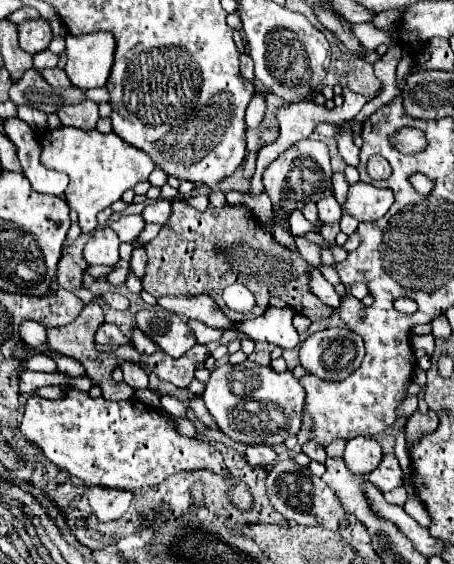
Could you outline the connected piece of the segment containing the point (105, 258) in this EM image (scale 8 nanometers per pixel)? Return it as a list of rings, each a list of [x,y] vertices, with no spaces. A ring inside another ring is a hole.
[[[108,226],[98,228],[88,240],[88,244],[84,246],[84,260],[90,266],[94,264],[114,266],[118,262],[118,246],[120,246],[120,240]]]

